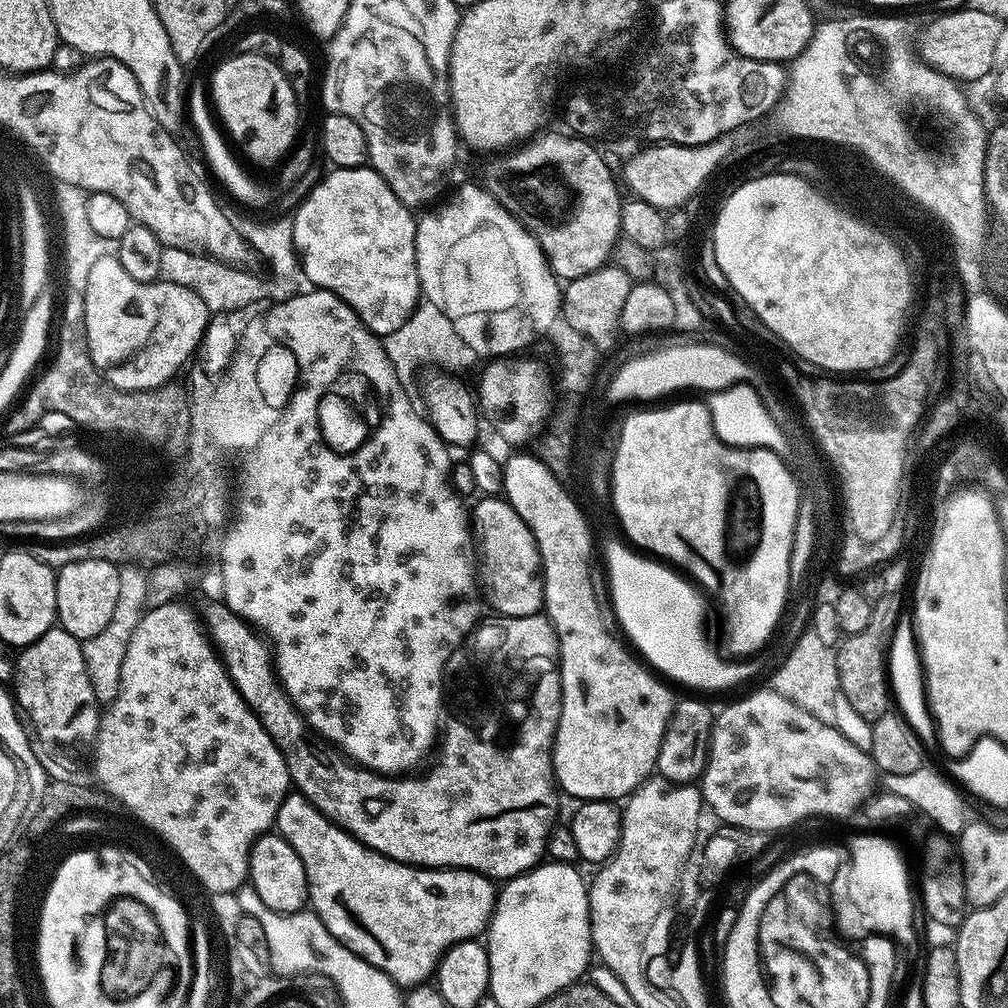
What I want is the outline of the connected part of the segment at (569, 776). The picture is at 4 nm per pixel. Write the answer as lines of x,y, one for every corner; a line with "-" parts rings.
542,572
542,575
543,611
548,612
547,619
560,643
558,671
562,682
562,714
558,722
556,741
552,744
552,774
559,791
577,796
577,801
616,802
619,801
619,796
631,796
656,772
658,750
662,746
664,731
672,717
672,692
655,671
645,667
629,651
619,635
612,636
603,614
600,613
600,604
596,601
596,588
592,585
594,572

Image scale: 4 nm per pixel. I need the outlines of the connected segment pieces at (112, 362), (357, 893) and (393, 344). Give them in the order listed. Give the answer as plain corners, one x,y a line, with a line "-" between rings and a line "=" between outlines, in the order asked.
115,255
102,257
87,275
85,298
86,338
89,356
107,383
124,392
145,391
169,383
180,367
187,365
196,355
210,317
210,309
195,287
171,284
165,278
147,284
138,282
122,270
=
289,791
285,796
274,828
281,838
294,846
294,854
302,858
311,911
338,942
358,954
358,958
370,962
370,966
385,972
401,989
411,990
431,981
445,952
455,944
477,939
492,919
498,888
487,876
467,872
465,868
416,868
413,864
386,858
354,839
343,828
331,824
298,791
=
421,302
412,311
410,318
406,318
406,322
402,322
398,330
394,330
394,334
383,337
386,354
397,368
398,378
404,385
411,385
411,380
416,376
416,370
422,364
436,364
432,366
446,369
452,374
464,374
467,368
477,367
476,352
466,343
466,338
458,334
457,321
451,320
446,313
444,308

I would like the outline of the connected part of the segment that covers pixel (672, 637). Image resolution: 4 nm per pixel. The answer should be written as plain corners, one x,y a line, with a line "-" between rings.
619,539
605,546
604,560
608,563
612,596
624,604
623,635
630,644
632,639
631,647
661,677
677,680
688,688
732,688
742,683
748,676
747,670
740,665
743,663
723,660
708,645
708,636
704,633
705,597
701,589
667,563
634,550
631,540

